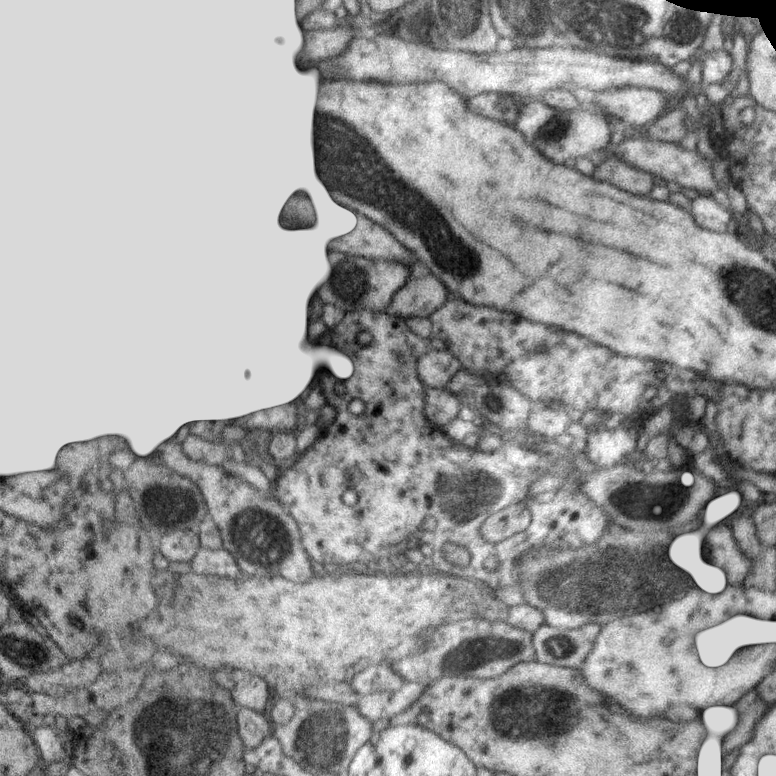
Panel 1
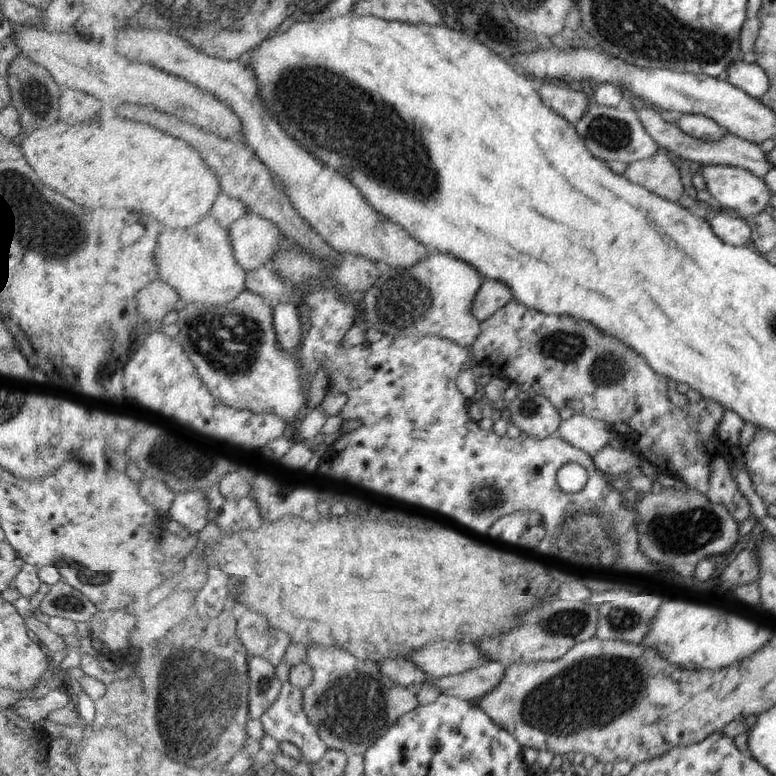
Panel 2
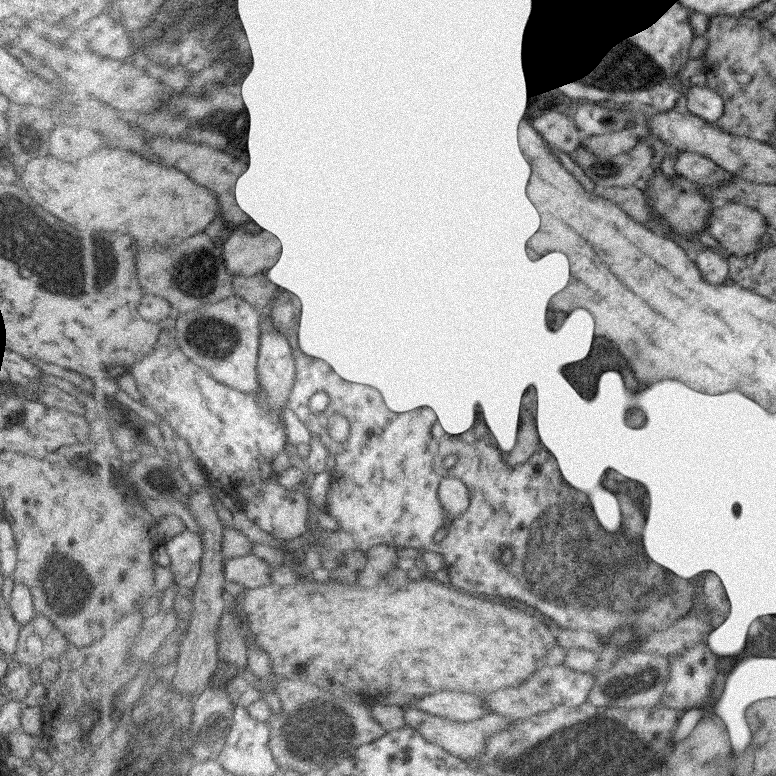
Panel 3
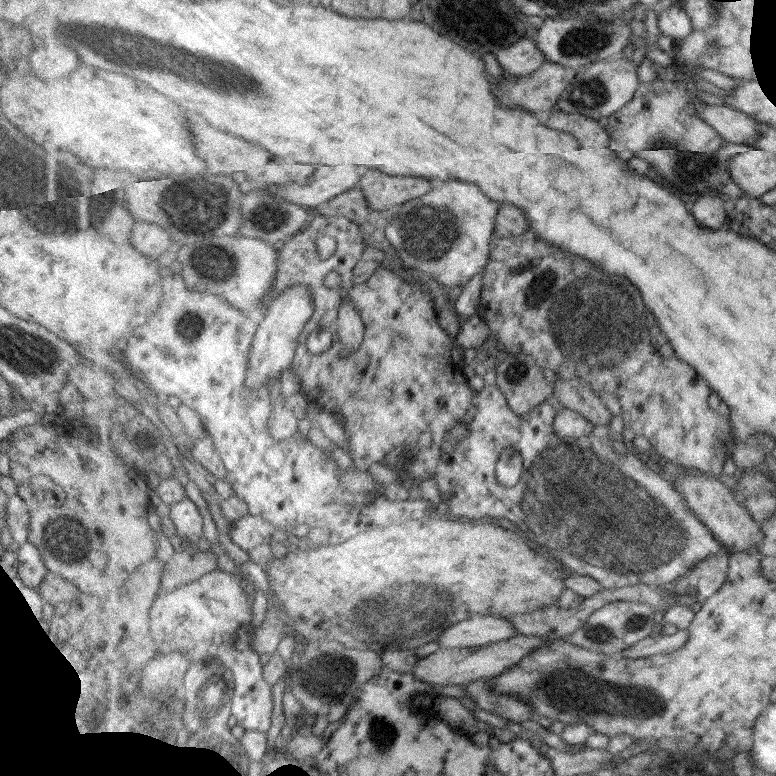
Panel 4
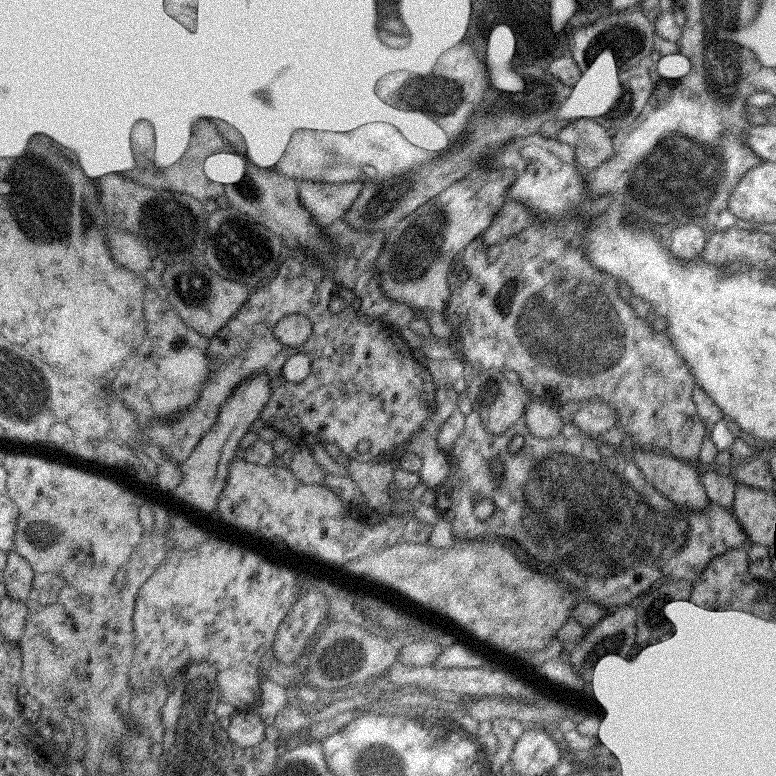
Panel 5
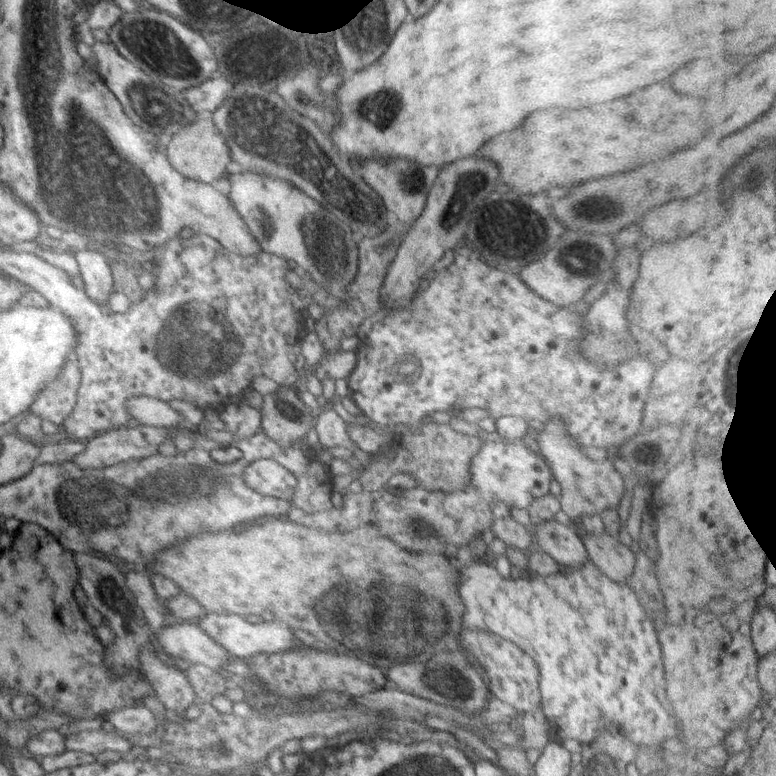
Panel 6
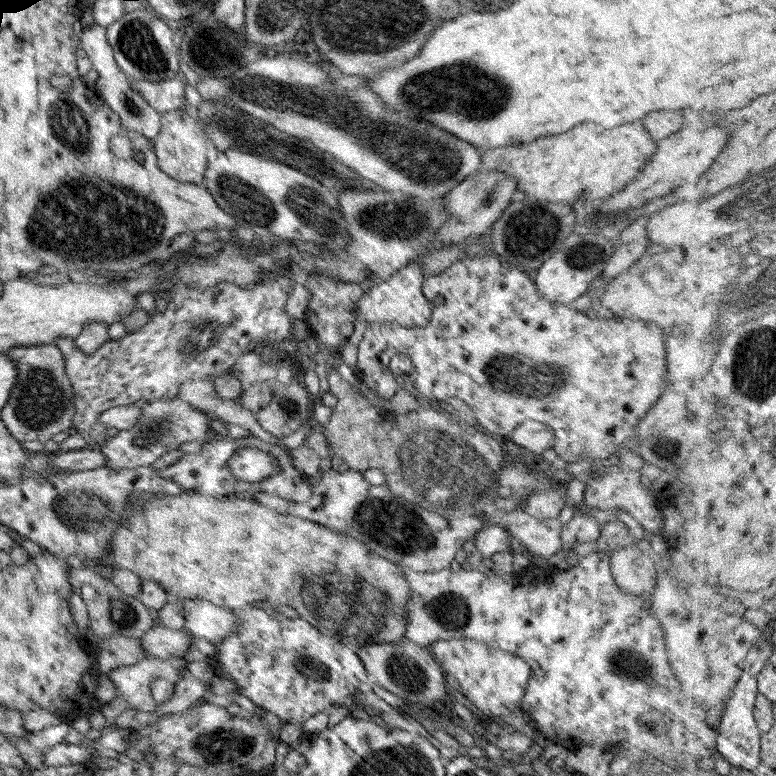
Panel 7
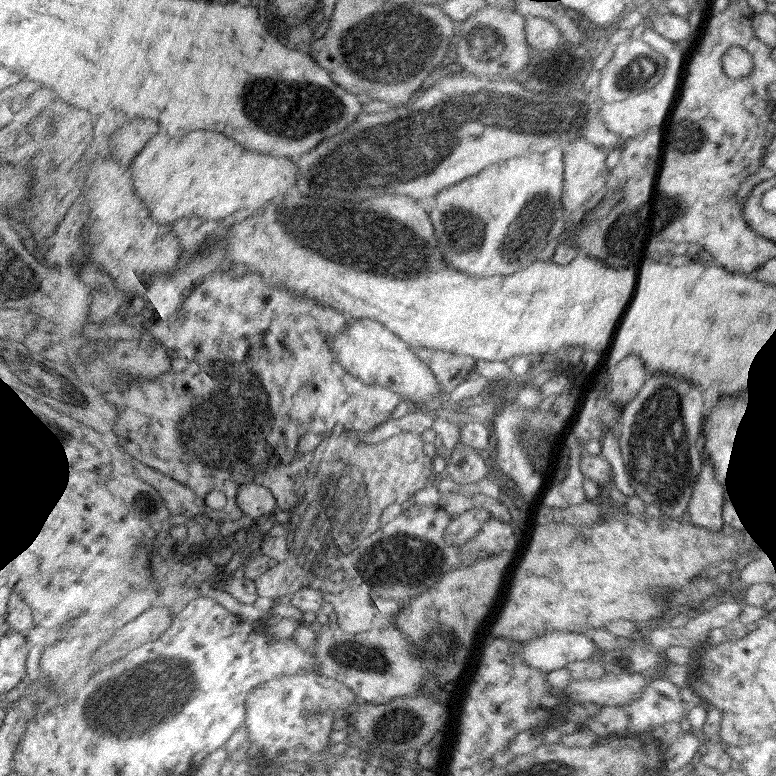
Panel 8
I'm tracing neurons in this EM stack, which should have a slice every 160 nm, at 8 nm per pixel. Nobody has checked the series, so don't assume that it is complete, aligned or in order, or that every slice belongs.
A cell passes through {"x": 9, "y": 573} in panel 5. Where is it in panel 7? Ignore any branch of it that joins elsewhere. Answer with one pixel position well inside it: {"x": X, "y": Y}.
{"x": 739, "y": 740}

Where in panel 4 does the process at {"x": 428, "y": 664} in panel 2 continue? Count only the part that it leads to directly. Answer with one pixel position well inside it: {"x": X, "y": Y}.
{"x": 479, "y": 632}

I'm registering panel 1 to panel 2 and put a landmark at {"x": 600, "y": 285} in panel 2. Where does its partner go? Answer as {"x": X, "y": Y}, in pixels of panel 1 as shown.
{"x": 565, "y": 287}

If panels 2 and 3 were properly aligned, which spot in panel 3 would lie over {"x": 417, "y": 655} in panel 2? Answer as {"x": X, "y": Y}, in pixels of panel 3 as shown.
{"x": 372, "y": 691}

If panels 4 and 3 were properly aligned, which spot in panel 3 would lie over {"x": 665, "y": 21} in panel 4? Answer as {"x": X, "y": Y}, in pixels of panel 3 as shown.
{"x": 682, "y": 93}

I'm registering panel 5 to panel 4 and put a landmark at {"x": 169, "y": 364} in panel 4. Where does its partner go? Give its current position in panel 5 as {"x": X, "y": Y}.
{"x": 151, "y": 396}

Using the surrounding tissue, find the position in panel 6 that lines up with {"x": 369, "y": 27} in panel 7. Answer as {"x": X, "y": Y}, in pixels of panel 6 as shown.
{"x": 363, "y": 33}

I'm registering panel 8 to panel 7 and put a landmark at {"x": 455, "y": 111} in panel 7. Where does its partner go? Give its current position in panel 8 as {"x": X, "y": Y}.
{"x": 316, "y": 135}

